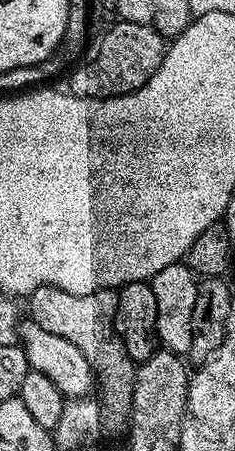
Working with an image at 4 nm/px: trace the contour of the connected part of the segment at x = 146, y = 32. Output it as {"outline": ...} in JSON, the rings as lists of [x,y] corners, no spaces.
{"outline":[[[117,21],[102,37],[102,41],[98,41],[98,49],[88,51],[86,58],[71,68],[67,76],[67,90],[78,97],[91,99],[109,99],[134,93],[142,89],[142,85],[146,85],[154,73],[158,73],[165,50],[166,40],[157,33],[155,27],[146,23]]]}

